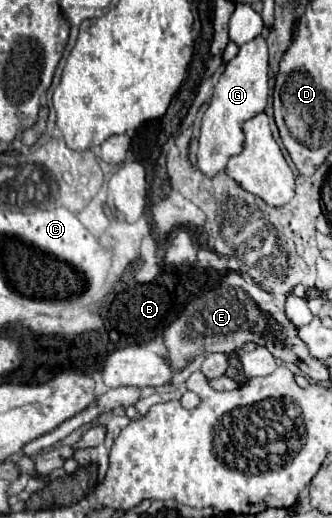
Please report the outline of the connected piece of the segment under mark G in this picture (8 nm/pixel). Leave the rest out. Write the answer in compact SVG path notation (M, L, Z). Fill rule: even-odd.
M261 36L255 40L243 44L239 48L239 54L225 66L225 72L221 74L213 98L209 102L209 108L203 114L201 122L201 134L199 134L199 150L197 150L197 170L203 172L207 178L217 176L225 170L225 164L229 158L241 154L245 144L243 134L243 122L261 114L267 106L267 92L269 92L269 64L267 64L267 44Z

